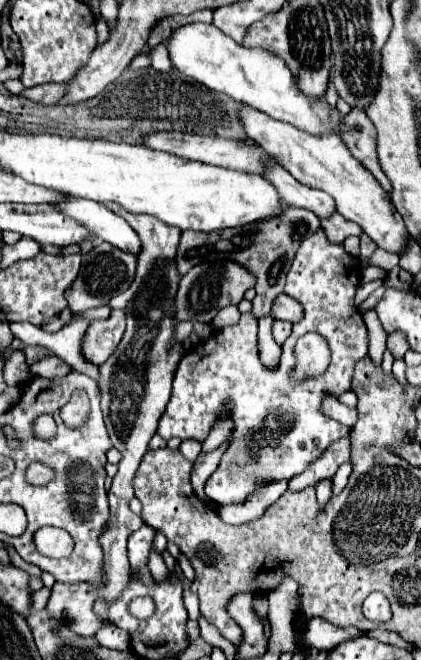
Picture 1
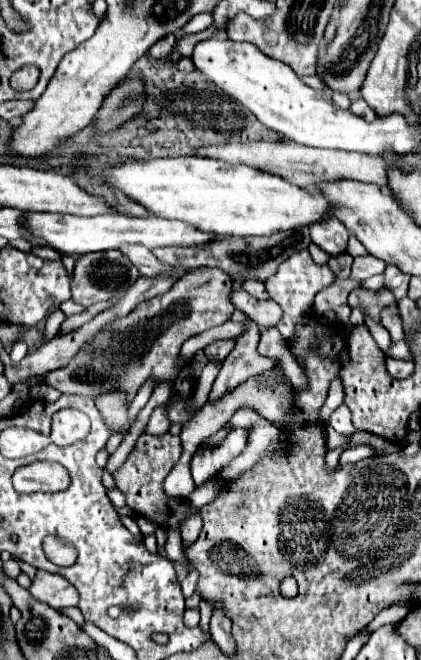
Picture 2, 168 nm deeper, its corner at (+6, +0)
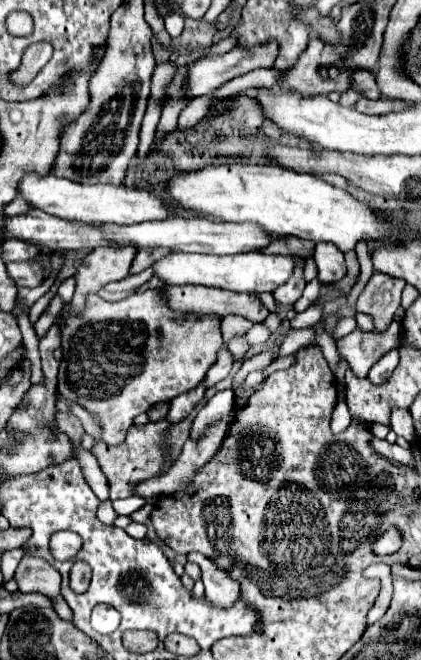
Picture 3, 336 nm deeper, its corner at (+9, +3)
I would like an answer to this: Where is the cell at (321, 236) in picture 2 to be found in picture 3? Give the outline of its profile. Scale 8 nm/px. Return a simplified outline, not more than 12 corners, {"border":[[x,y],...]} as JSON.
{"border":[[318,242],[314,260],[318,278],[336,284],[346,274],[344,254]]}

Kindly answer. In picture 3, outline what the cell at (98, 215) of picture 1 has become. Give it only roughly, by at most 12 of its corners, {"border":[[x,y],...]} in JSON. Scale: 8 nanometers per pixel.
{"border":[[172,252],[152,264],[164,284],[272,292],[290,256]]}

